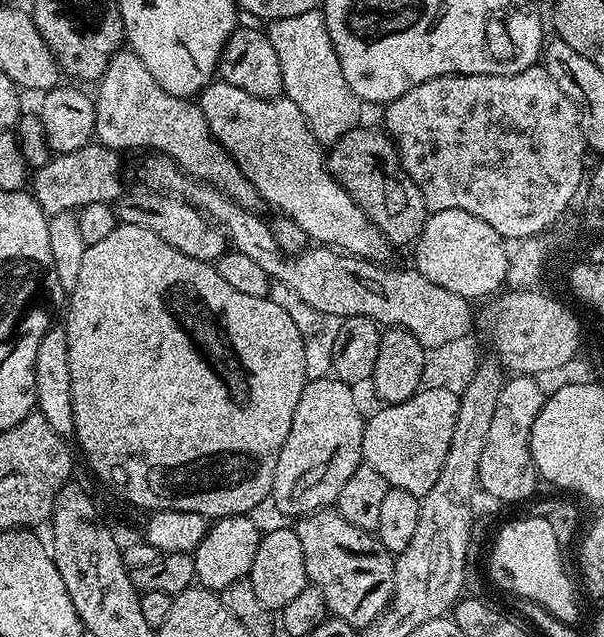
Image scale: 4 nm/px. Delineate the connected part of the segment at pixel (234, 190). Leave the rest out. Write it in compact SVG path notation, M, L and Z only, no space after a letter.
M121 48L110 60L106 72L95 87L95 141L117 152L140 150L170 156L185 174L218 188L242 208L256 212L262 206L260 193L246 180L242 168L229 156L226 148L210 132L202 108L191 98L170 96L150 76L146 64L131 49Z

